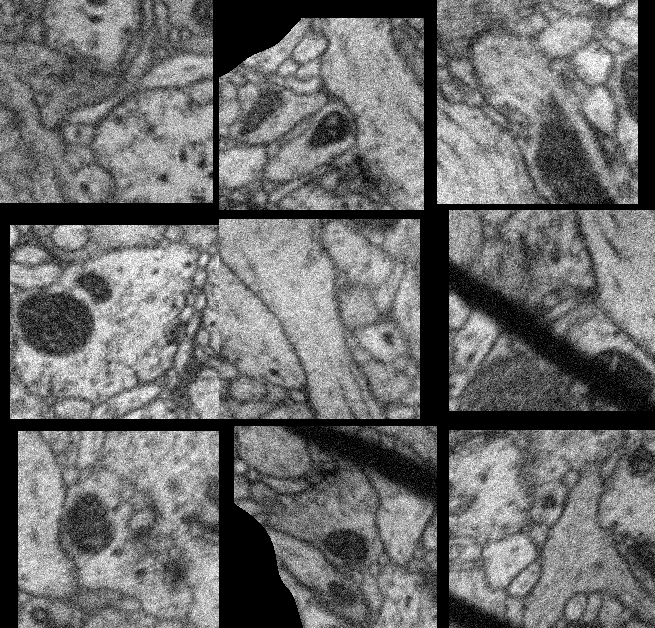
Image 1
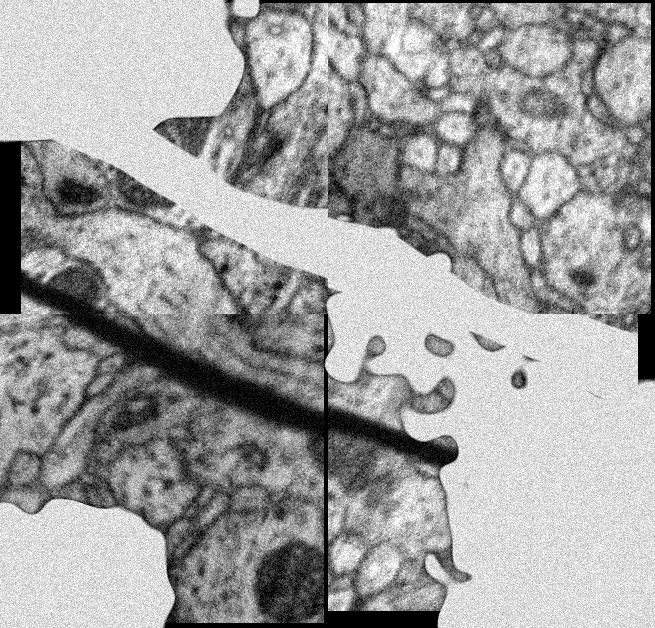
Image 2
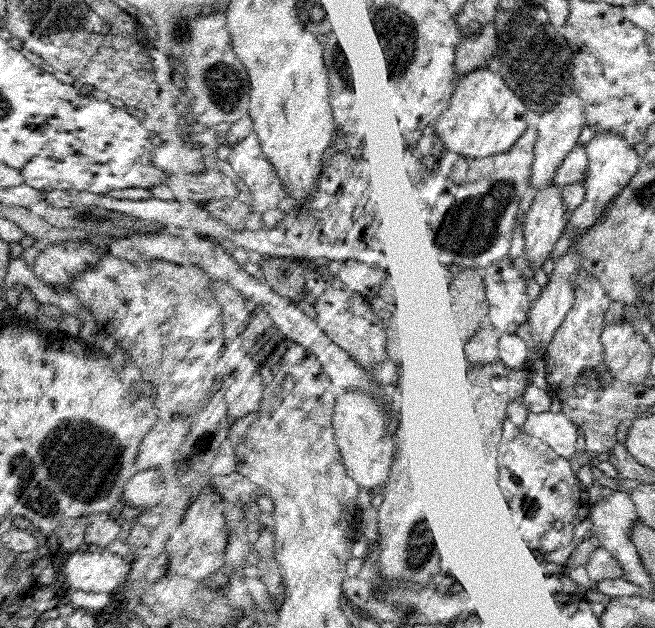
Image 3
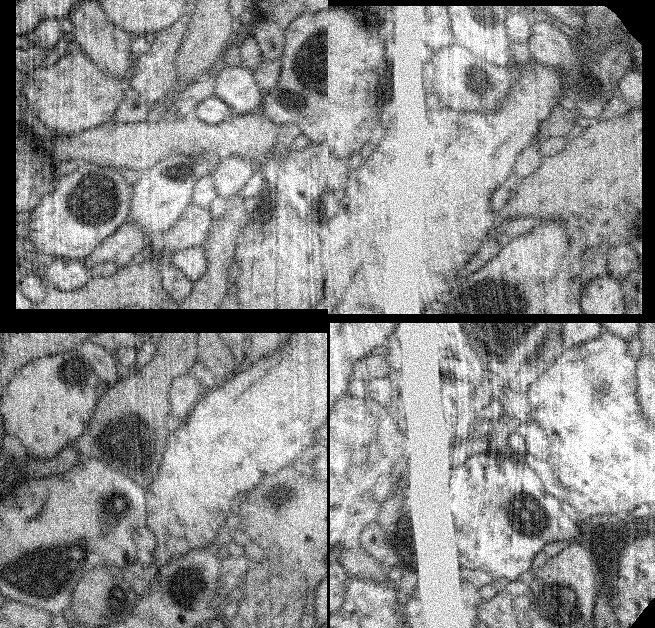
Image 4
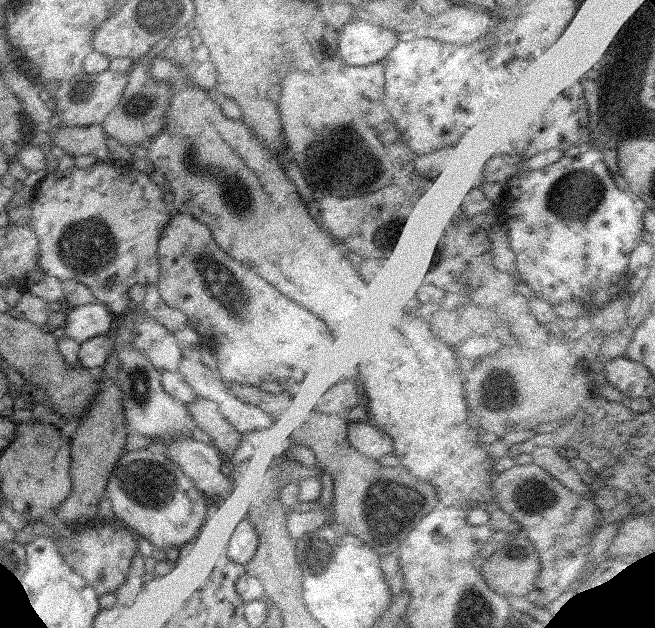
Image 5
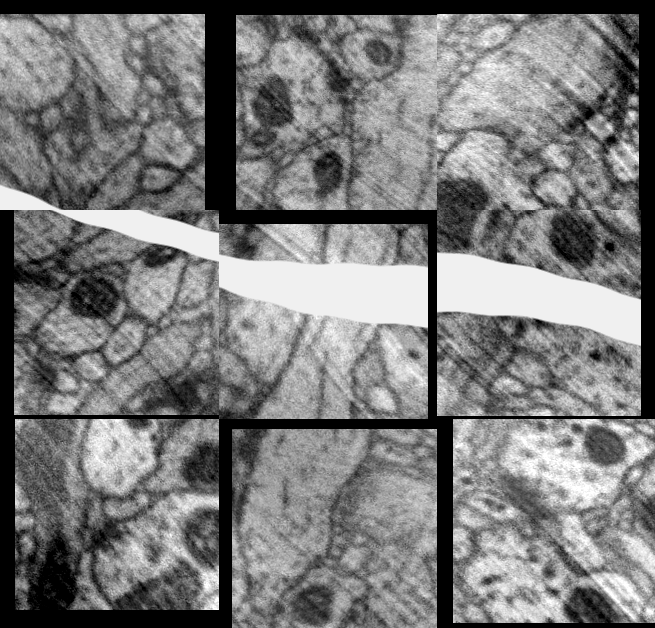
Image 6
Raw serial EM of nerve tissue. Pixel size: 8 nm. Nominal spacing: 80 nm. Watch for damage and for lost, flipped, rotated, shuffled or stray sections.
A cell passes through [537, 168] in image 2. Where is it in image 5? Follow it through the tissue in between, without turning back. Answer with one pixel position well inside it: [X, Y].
[91, 320]

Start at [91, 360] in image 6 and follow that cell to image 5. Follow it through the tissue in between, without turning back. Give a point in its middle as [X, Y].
[240, 548]

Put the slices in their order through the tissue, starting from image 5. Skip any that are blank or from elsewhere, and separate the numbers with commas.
5, 4, 6, 1, 2, 3

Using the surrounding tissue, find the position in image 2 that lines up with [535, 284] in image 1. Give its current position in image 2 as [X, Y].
[284, 166]

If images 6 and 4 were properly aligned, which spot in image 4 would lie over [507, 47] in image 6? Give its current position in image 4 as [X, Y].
[613, 125]

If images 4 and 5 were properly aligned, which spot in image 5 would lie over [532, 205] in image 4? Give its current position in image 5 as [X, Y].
[252, 83]

